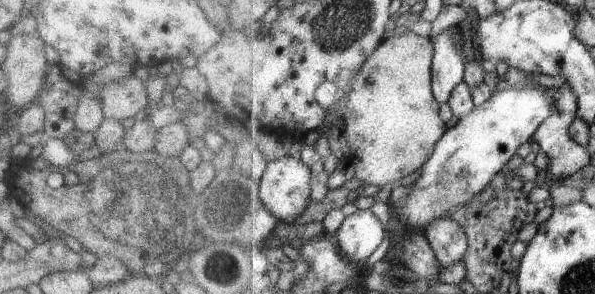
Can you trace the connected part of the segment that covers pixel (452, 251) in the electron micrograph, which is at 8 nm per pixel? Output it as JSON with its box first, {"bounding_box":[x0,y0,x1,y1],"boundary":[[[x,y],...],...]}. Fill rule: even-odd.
{"bounding_box":[424,217,469,266],"boundary":[[[451,217],[435,219],[424,233],[442,266],[461,262],[469,250],[467,233]]]}

